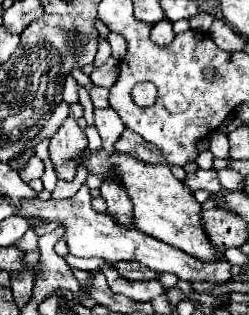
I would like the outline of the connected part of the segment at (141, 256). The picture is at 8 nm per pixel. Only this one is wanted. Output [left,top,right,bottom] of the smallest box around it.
[22,183,232,285]

